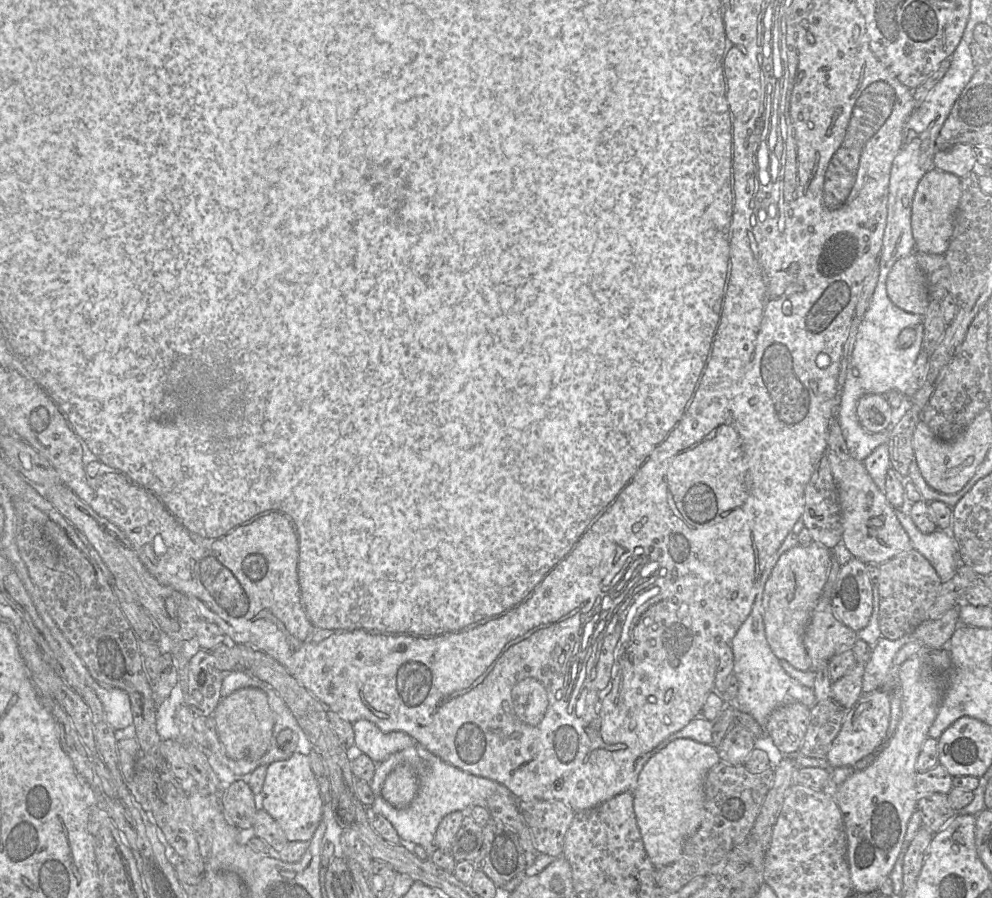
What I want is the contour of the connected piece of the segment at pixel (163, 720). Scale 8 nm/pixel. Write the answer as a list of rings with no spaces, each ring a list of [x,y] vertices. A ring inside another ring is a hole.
[[[177,683],[170,695],[156,706],[156,729],[161,740],[180,739],[175,715],[178,708],[185,703],[183,687]]]

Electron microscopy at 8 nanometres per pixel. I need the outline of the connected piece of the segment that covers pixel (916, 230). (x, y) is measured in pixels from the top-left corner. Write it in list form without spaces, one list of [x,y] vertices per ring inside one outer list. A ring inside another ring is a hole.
[[[940,169],[927,172],[915,191],[911,228],[916,250],[929,254],[944,254],[949,247],[954,230],[954,218],[961,198],[961,178]]]

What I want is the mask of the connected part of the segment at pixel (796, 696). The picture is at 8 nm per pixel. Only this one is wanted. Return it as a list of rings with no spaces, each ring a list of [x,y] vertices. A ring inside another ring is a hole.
[[[794,527],[778,551],[768,559],[760,579],[758,593],[752,610],[731,641],[731,649],[734,656],[733,673],[738,680],[738,694],[735,699],[735,705],[742,712],[752,715],[765,728],[765,731],[770,714],[778,707],[801,703],[812,708],[819,702],[816,700],[812,688],[800,684],[783,669],[781,660],[773,653],[765,634],[764,608],[762,604],[764,586],[779,558],[792,547],[799,545],[797,539],[799,529],[800,527]]]

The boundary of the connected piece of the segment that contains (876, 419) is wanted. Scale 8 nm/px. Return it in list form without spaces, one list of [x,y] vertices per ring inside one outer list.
[[[865,394],[858,400],[856,413],[865,430],[878,433],[890,426],[892,410],[886,396]]]

